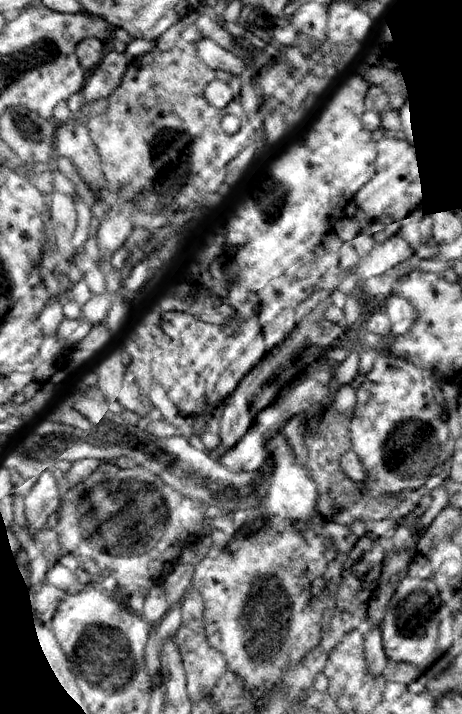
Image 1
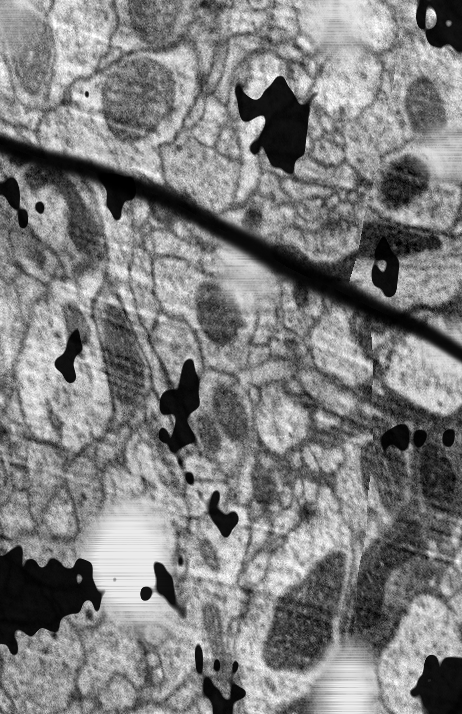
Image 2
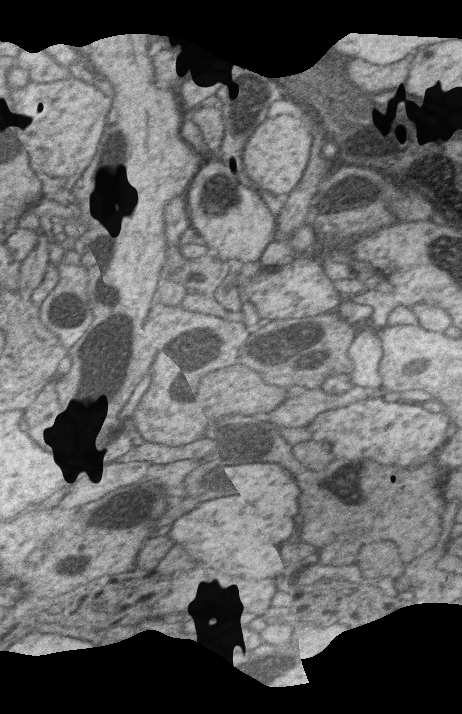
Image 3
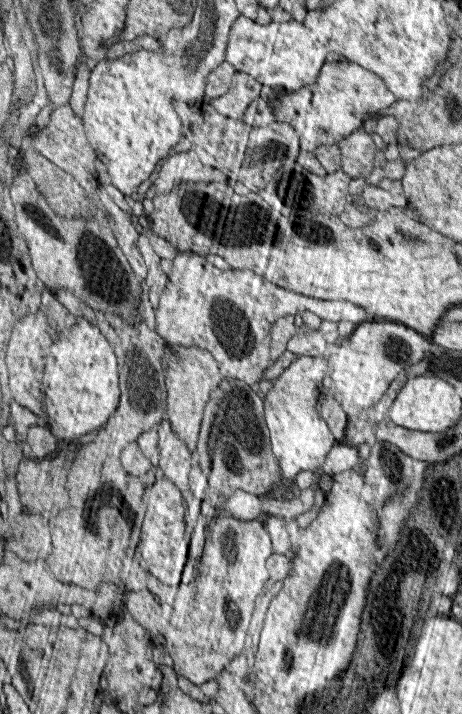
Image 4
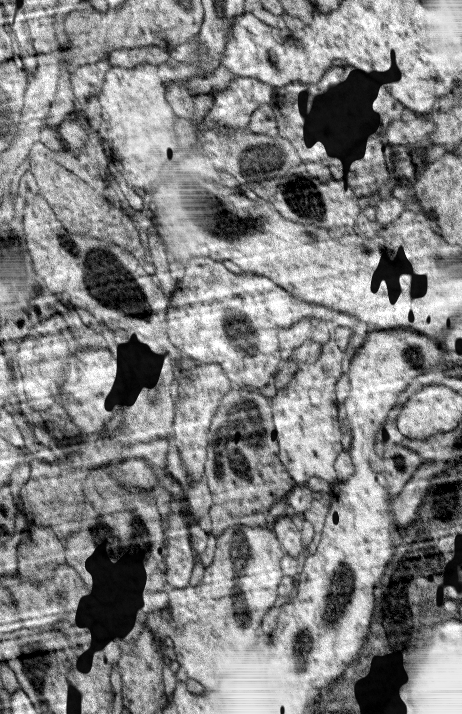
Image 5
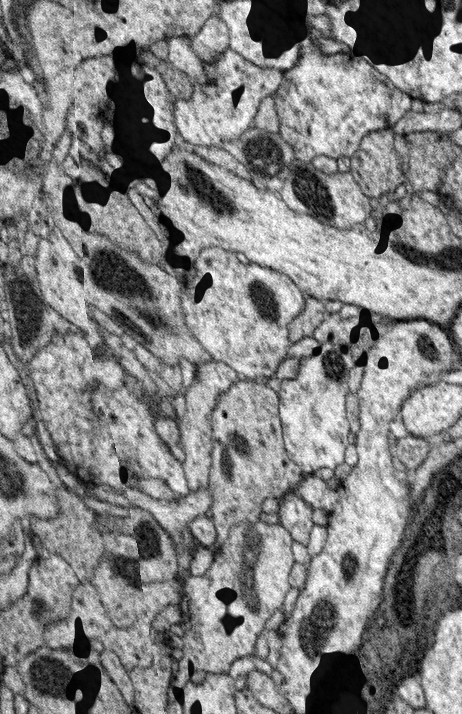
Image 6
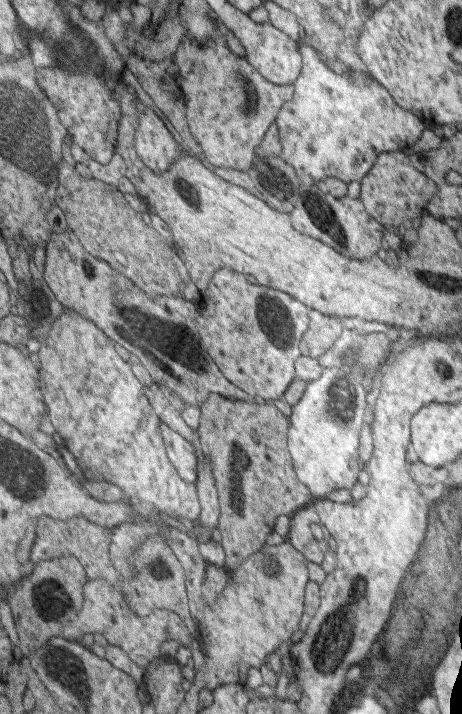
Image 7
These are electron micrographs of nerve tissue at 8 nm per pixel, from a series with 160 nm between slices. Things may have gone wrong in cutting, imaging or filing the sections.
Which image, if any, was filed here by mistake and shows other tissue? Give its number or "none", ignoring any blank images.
1

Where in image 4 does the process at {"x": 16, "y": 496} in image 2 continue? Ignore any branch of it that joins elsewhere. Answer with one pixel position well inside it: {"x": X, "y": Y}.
{"x": 32, "y": 540}

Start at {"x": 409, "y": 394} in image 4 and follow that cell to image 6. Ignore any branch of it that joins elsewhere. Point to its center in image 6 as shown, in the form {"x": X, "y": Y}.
{"x": 429, "y": 412}

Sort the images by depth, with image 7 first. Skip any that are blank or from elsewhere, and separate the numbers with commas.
7, 6, 5, 4, 3, 2

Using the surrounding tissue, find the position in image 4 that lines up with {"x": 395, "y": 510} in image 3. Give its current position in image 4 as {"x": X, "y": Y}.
{"x": 72, "y": 536}

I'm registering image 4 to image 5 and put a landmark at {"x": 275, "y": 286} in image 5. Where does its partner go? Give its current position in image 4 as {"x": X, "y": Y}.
{"x": 275, "y": 286}

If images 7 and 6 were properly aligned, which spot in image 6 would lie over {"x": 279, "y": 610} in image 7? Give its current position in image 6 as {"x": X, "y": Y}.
{"x": 277, "y": 595}

